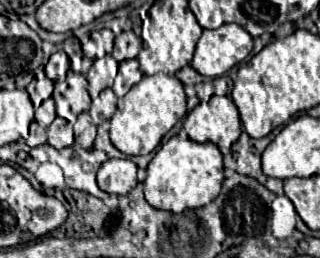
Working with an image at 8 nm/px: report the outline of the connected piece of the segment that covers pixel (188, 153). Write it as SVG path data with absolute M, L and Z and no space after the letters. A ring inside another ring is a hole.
M184 132L172 136L150 160L148 176L144 180L144 196L150 206L168 210L168 212L184 212L188 208L202 208L210 204L218 194L224 180L222 154L212 142L192 142Z

